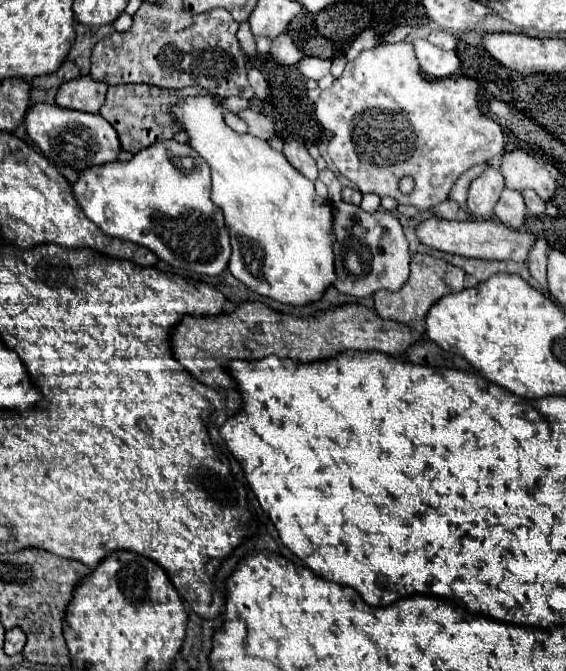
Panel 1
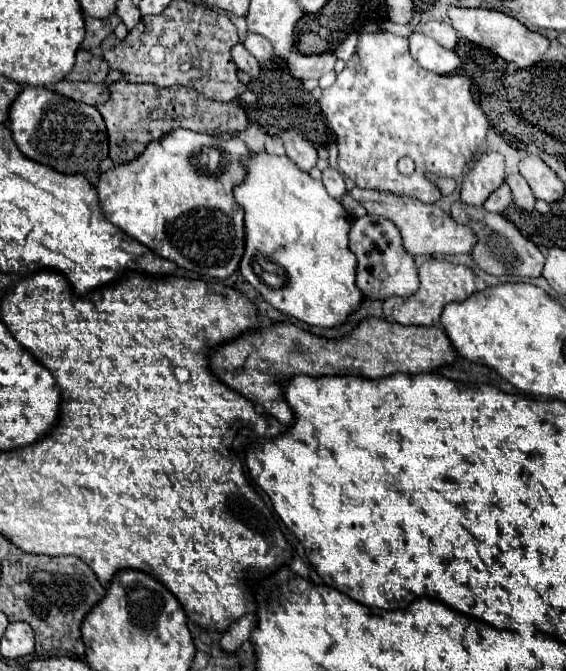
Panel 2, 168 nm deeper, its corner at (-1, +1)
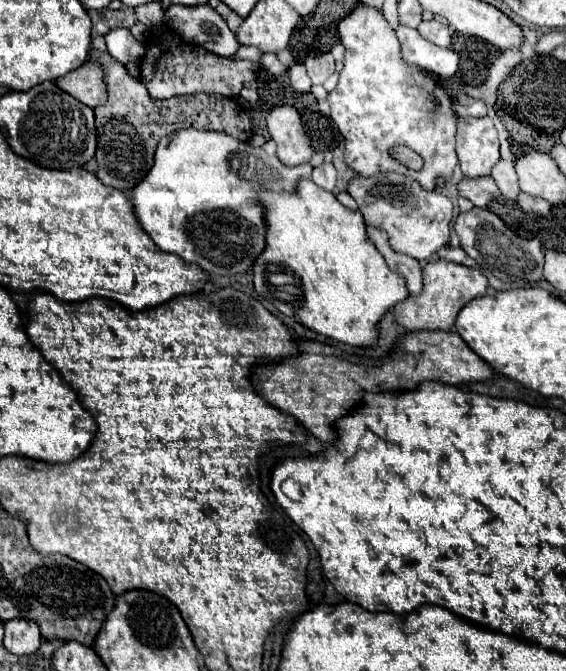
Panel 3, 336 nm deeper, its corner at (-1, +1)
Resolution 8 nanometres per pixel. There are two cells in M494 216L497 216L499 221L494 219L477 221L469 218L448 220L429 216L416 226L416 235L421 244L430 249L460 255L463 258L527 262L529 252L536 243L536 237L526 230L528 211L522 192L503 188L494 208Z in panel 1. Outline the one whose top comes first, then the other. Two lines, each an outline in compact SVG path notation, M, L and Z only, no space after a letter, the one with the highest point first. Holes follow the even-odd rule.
M503 188L494 208L494 216L497 216L499 222L509 228L520 231L526 230L528 211L522 192Z
M429 216L416 226L416 230L421 244L425 244L430 249L479 260L527 262L529 252L536 243L535 234L527 230L514 230L494 219L448 220Z

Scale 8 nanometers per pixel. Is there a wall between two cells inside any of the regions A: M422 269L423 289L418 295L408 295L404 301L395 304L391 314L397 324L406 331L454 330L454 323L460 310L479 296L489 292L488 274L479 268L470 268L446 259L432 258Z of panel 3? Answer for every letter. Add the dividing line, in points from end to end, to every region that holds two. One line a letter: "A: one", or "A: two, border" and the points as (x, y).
A: one

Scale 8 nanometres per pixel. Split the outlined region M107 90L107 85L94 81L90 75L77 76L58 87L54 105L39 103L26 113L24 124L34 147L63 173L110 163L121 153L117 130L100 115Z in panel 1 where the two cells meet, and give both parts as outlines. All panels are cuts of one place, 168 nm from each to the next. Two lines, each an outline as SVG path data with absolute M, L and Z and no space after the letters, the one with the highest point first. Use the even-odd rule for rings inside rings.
M90 75L77 76L58 87L54 104L64 109L100 114L107 90L107 85L94 81Z
M39 103L26 113L24 124L34 147L52 163L65 171L84 171L88 167L110 163L117 159L122 146L117 130L100 114L85 113Z

